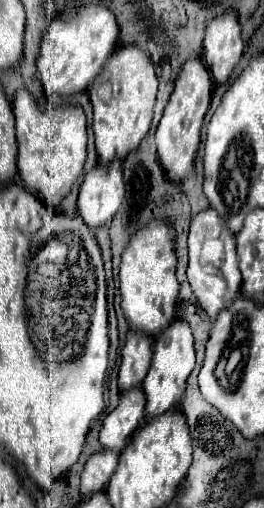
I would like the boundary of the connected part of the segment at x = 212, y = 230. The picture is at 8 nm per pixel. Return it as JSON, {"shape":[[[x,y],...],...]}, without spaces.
{"shape":[[[206,209],[192,219],[188,249],[190,249],[188,281],[192,285],[192,291],[202,309],[208,313],[208,317],[216,319],[216,315],[222,309],[226,309],[230,301],[236,297],[238,287],[242,283],[234,233],[230,233],[228,225],[222,221],[222,217],[218,217],[216,209]]]}

